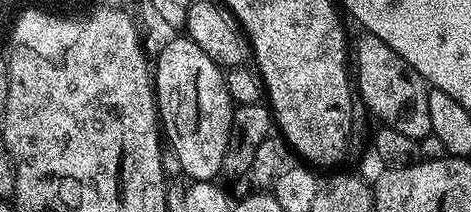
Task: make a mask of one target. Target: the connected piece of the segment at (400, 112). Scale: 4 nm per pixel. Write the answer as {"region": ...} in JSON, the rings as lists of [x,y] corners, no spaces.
{"region":[[[363,35],[353,45],[353,77],[357,82],[357,97],[367,104],[368,114],[375,117],[384,126],[396,129],[403,135],[414,139],[431,133],[429,123],[429,86],[422,75],[413,71],[389,43],[381,43],[381,39]]]}

